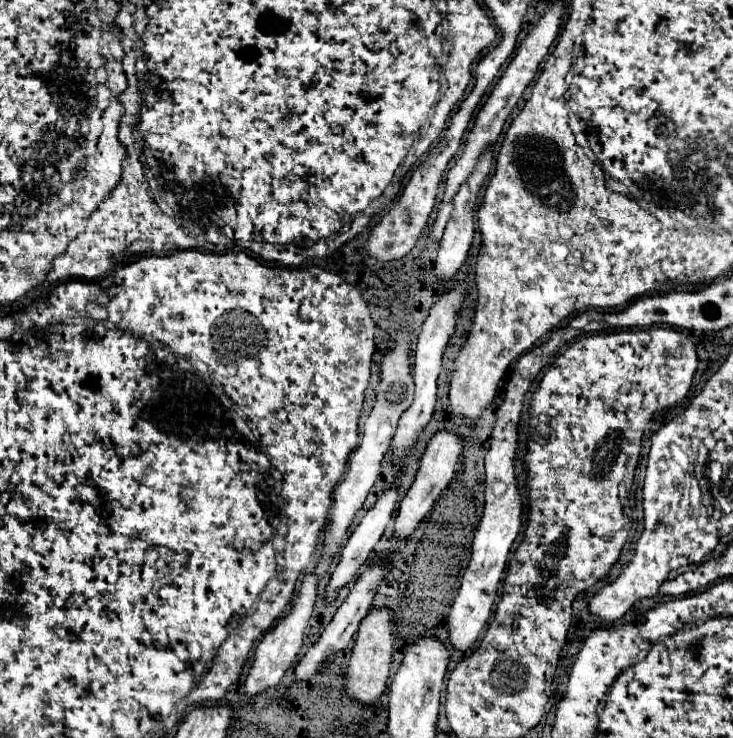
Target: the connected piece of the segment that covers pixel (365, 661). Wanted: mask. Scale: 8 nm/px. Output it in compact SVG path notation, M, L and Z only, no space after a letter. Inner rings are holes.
M372 608L360 624L358 638L354 642L354 650L350 656L348 672L346 672L346 688L348 694L362 702L370 704L380 698L386 688L386 680L390 674L390 662L394 654L394 618L390 608Z

